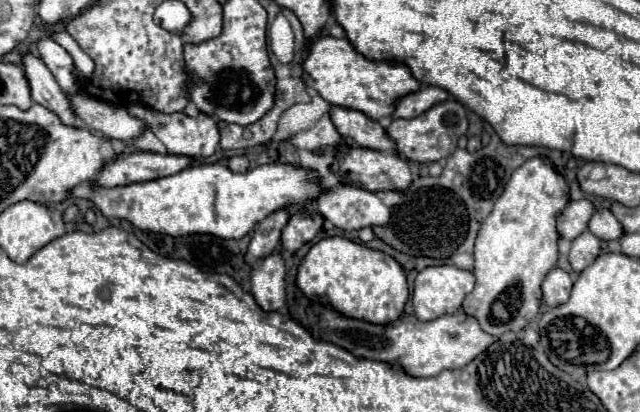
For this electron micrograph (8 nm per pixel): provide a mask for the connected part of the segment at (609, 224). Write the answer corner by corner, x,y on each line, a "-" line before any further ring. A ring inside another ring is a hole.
599,209
593,213
589,221
589,231
605,241
615,241
615,239
621,239
623,235
621,223
615,219
615,215
609,209

